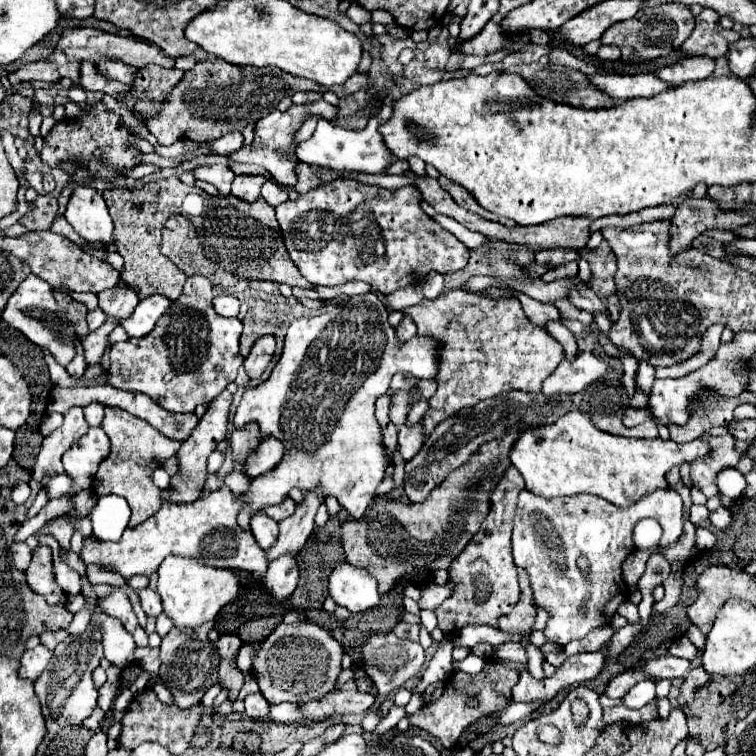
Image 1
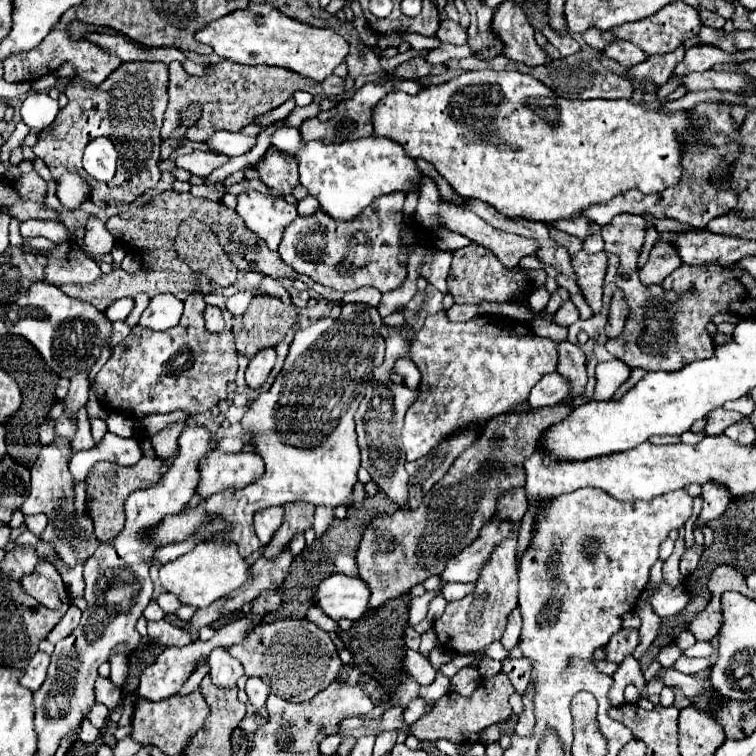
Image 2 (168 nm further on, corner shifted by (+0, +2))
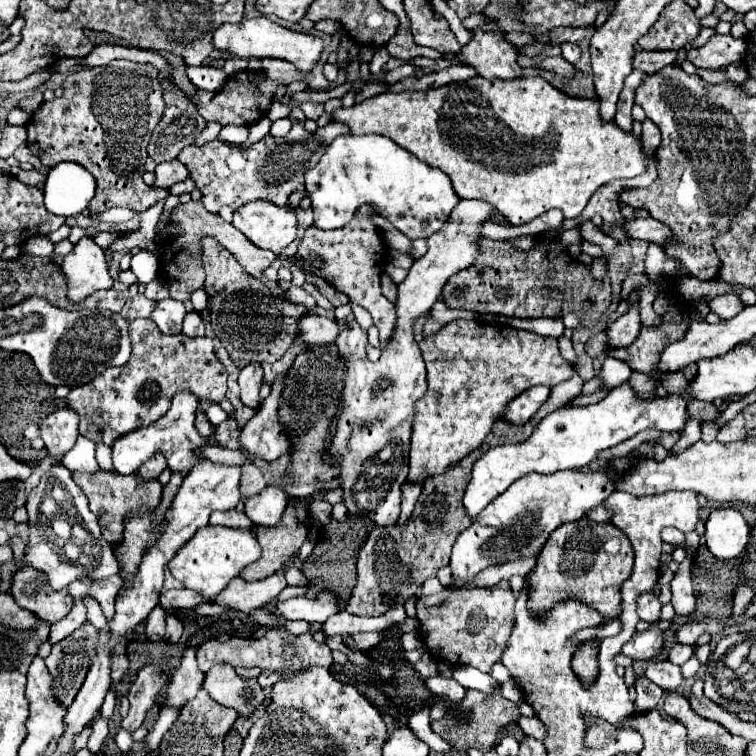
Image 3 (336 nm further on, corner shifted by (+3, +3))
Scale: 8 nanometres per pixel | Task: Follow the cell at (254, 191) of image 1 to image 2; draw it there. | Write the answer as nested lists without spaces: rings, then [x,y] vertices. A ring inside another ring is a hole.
[[[247,190],[237,196],[237,214],[271,250],[277,250],[287,224],[297,218],[297,208],[285,200],[273,200],[257,190]]]

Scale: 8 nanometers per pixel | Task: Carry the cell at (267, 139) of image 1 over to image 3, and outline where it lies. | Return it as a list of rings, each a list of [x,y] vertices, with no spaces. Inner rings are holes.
[[[178,159],[164,161],[164,163],[156,165],[156,181],[154,181],[154,185],[162,187],[162,189],[168,189],[174,183],[184,181],[188,177],[190,177],[190,173],[188,173],[188,167],[184,163],[180,163]]]

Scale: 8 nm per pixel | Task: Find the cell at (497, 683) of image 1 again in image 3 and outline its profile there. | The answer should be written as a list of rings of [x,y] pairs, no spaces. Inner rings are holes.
[[[468,689],[466,697],[462,701],[458,701],[442,719],[432,721],[430,727],[432,727],[434,733],[444,737],[448,743],[452,743],[454,749],[458,749],[458,751],[466,751],[468,747],[476,747],[476,749],[486,753],[486,751],[490,751],[494,747],[496,733],[504,725],[508,725],[512,721],[518,721],[518,717],[520,717],[518,705],[514,701],[504,699],[500,689],[494,689],[492,695]]]

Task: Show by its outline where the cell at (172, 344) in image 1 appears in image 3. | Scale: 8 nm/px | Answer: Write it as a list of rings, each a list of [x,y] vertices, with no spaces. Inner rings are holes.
[[[134,319],[130,323],[132,355],[128,363],[120,367],[108,367],[88,385],[72,387],[66,403],[80,415],[80,433],[92,441],[102,441],[106,445],[136,427],[146,427],[154,423],[172,405],[172,397],[178,391],[192,391],[198,401],[220,403],[226,399],[228,373],[214,351],[212,337],[188,337],[162,335],[152,331],[150,319]]]

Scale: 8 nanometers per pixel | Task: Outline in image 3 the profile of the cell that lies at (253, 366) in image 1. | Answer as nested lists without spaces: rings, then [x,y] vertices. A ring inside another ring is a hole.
[[[250,363],[240,371],[238,377],[238,385],[240,385],[240,399],[244,405],[248,407],[258,407],[258,391],[262,387],[262,379],[264,379],[264,369],[260,363]]]

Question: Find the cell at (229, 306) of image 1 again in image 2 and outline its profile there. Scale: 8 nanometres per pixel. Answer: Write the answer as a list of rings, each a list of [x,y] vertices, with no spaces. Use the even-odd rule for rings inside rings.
[[[207,306],[205,312],[203,312],[203,318],[205,318],[205,328],[207,328],[209,332],[221,332],[221,330],[225,328],[221,310],[215,308],[215,306]]]

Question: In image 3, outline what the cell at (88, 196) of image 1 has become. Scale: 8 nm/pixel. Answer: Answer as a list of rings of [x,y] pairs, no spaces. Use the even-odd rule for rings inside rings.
[[[84,235],[64,257],[62,269],[68,277],[68,297],[72,301],[80,301],[98,289],[112,287],[112,277],[106,267],[106,253],[90,235]]]

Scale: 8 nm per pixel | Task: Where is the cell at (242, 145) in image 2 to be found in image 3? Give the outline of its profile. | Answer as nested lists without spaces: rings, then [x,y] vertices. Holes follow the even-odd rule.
[[[346,135],[334,139],[318,165],[304,173],[304,181],[306,193],[312,199],[314,225],[320,229],[344,227],[360,205],[370,203],[410,239],[430,237],[448,221],[452,207],[460,201],[446,173],[422,163],[384,135]]]

